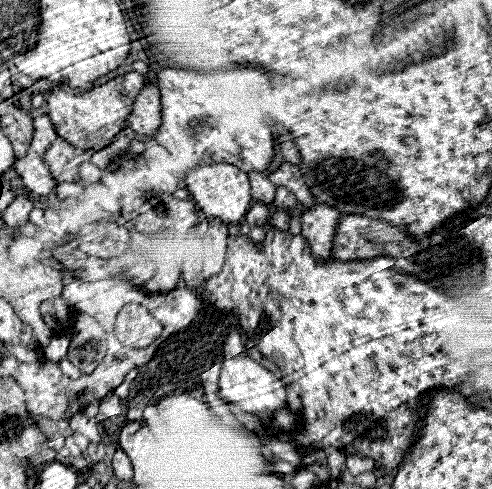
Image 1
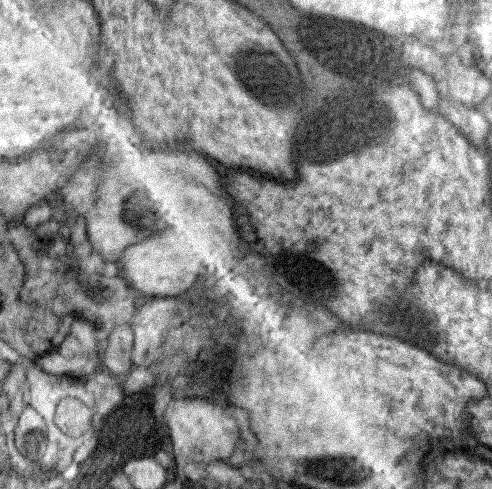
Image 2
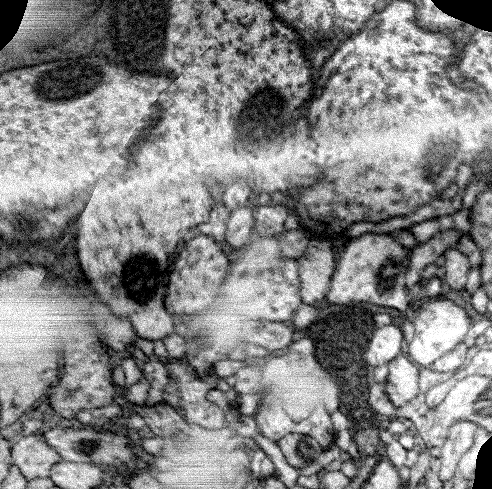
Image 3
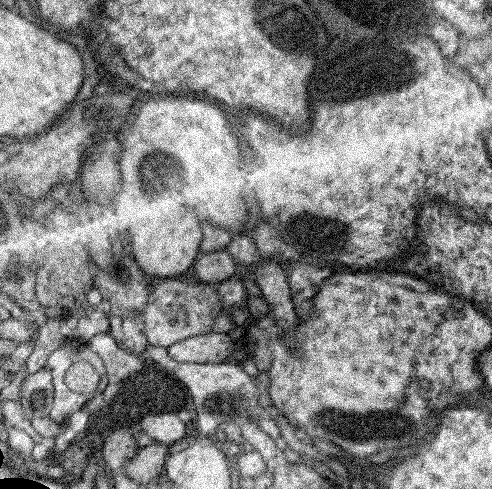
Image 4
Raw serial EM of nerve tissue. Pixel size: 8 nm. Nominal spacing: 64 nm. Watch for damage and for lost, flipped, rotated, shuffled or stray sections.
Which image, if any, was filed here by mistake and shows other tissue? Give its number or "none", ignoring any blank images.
none

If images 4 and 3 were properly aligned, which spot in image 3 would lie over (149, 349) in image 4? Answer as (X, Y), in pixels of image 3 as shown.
(297, 321)

